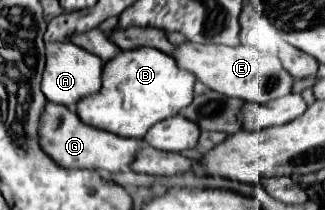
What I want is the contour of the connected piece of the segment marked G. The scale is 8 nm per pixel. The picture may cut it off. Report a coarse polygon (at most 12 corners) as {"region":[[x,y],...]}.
{"region":[[46,104],[42,150],[64,168],[118,174],[144,140]]}

